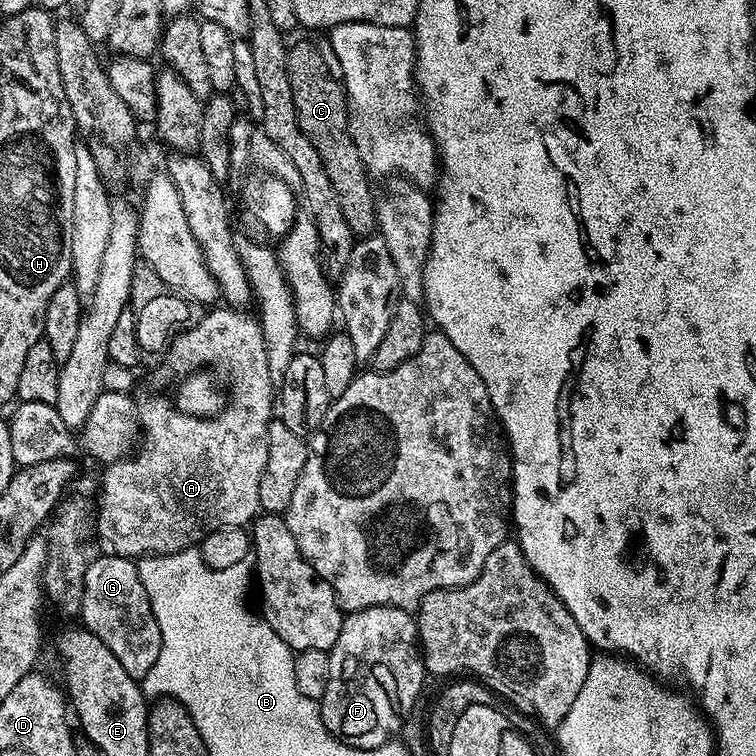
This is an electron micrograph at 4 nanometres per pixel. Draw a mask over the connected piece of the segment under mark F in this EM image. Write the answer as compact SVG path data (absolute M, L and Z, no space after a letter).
M390 606L363 608L349 612L341 619L338 643L330 649L330 686L322 701L322 715L326 730L351 748L376 748L389 743L390 738L404 724L404 715L416 704L426 669L418 651L416 622L411 611Z

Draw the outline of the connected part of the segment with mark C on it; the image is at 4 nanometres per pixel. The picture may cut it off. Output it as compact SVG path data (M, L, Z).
M310 41L288 44L286 70L290 74L290 90L294 90L298 126L302 126L302 134L310 138L310 146L318 150L318 158L322 158L322 166L326 166L326 178L330 178L330 186L334 186L346 226L352 231L353 237L363 238L377 231L377 197L372 196L372 188L368 185L369 175L361 162L356 143L352 141L352 133L348 131L348 97L344 95L344 85L334 75L330 64L329 68L323 54Z

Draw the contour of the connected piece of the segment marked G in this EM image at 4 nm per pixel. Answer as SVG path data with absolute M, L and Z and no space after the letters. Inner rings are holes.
M97 555L90 570L86 570L86 590L82 594L80 611L82 624L89 632L102 638L102 642L106 642L106 650L122 662L122 670L140 682L158 658L162 634L158 630L146 586L142 586L142 578L136 569L137 561L127 556L107 555Z

